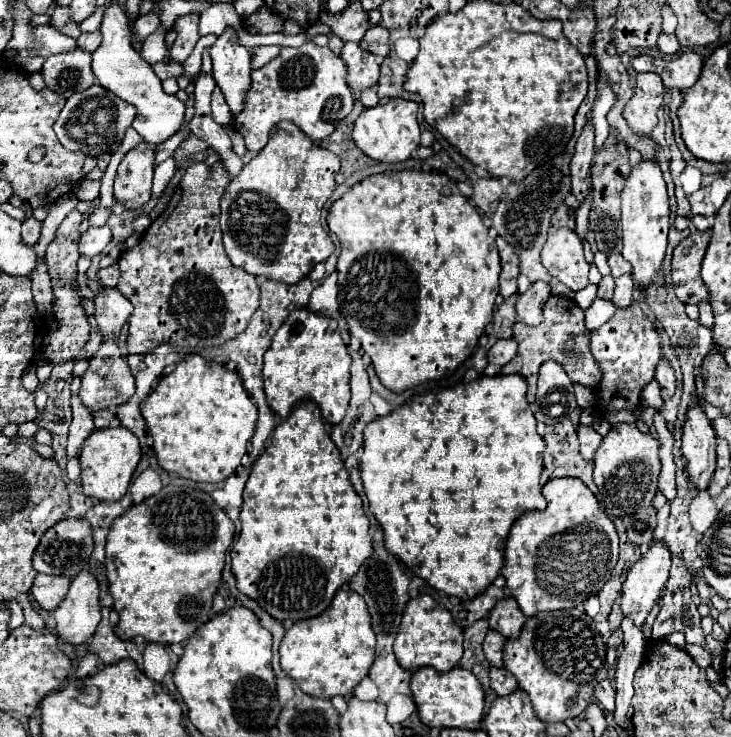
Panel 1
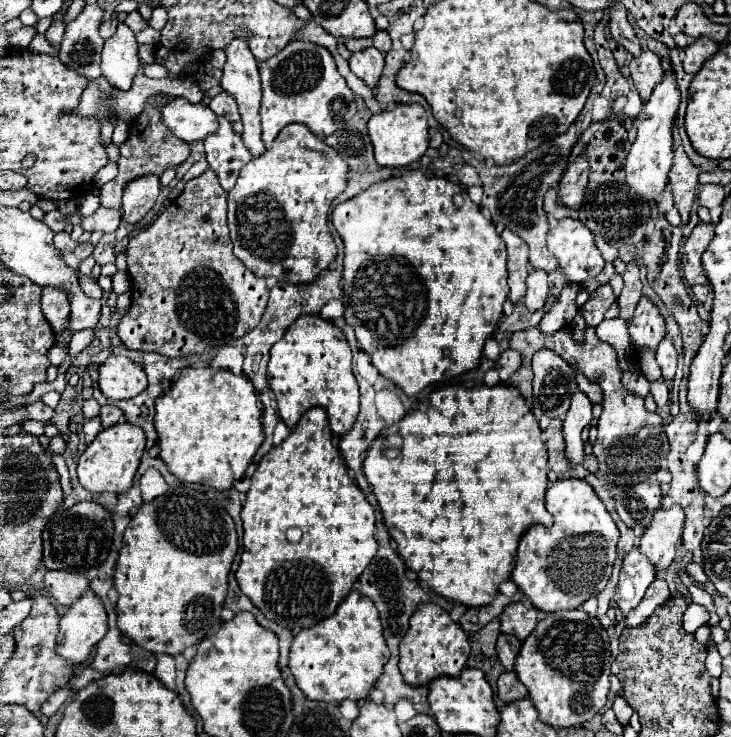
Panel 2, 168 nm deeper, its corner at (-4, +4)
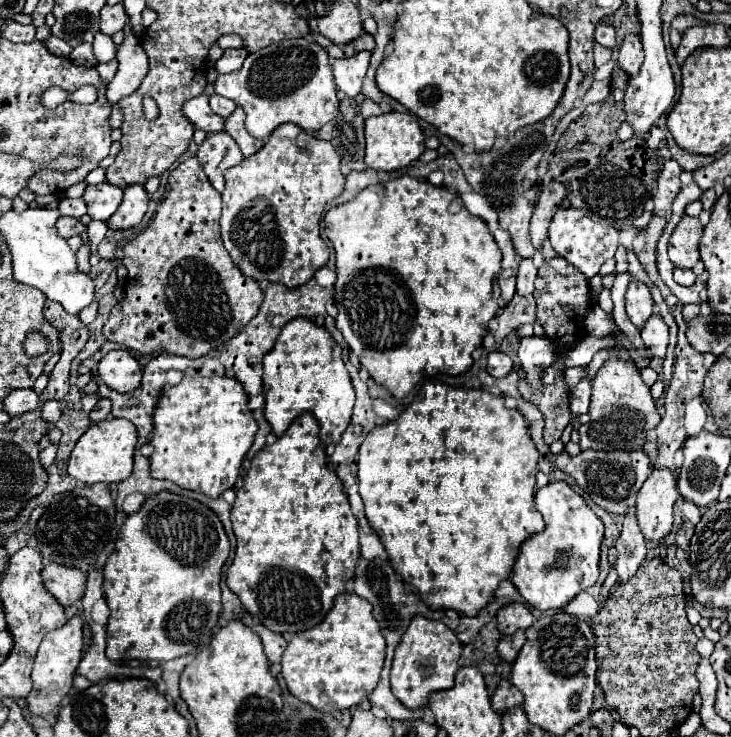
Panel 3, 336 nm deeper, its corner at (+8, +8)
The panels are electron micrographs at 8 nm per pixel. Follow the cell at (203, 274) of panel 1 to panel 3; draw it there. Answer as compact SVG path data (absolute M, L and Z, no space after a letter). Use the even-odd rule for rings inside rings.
M190 158L172 170L168 186L170 192L160 202L150 226L124 246L122 262L128 268L128 278L124 282L126 298L112 308L104 324L104 336L140 354L170 352L186 358L200 358L234 338L252 320L264 300L264 292L256 280L244 276L234 266L230 254L222 246L218 222L222 214L222 196L208 182L198 158Z

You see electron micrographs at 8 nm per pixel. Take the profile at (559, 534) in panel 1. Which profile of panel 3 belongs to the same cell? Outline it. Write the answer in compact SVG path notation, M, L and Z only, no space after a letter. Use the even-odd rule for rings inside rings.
M552 482L536 490L536 510L544 516L546 530L528 538L514 564L512 582L524 600L538 610L558 610L576 594L598 580L600 544L604 538L602 520L590 510L566 482Z

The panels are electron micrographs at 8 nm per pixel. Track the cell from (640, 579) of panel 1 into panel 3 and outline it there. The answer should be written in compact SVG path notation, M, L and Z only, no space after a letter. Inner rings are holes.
M652 468L650 476L642 484L636 498L636 508L646 540L660 542L672 530L672 506L680 496L676 490L676 480L676 472L668 468Z

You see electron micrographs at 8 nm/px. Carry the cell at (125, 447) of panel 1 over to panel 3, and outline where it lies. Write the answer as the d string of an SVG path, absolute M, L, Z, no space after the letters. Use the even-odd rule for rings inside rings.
M120 418L96 422L76 442L72 456L68 460L68 474L84 484L96 484L96 482L118 484L132 474L136 442L138 442L138 434L132 422L120 420Z

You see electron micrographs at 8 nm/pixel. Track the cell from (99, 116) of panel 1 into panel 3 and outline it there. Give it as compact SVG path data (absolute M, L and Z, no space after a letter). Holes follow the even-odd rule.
M82 43L76 46L69 55L69 58L73 60L76 64L87 68L90 66L96 67L96 65L98 65L98 62L94 58L92 52L91 43Z

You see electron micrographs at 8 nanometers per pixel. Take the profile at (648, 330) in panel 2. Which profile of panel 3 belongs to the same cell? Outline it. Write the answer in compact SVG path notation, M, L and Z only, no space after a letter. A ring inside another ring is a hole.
M632 280L628 286L626 314L634 322L636 328L642 328L642 324L654 314L654 302L650 296L650 288L640 280Z

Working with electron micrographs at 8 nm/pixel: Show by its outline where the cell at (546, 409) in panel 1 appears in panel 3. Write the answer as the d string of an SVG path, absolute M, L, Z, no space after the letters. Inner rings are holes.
M528 336L520 340L518 346L518 358L522 362L522 368L526 370L526 382L532 384L532 388L542 388L540 376L548 366L556 362L556 348L550 338L544 336Z

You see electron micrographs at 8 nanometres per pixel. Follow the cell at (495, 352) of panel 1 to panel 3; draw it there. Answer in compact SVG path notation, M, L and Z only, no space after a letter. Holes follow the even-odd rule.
M492 352L490 356L488 356L488 374L490 376L494 376L494 378L504 378L504 376L508 376L510 372L512 372L512 368L514 368L514 362L512 362L512 358L510 356L506 356L504 352Z

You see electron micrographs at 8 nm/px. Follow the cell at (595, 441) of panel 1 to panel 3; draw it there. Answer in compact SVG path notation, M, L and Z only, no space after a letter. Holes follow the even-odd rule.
M642 448L634 450L634 452L628 452L628 450L610 450L610 452L582 450L578 456L560 452L560 454L556 454L554 464L562 472L570 474L584 492L588 488L590 498L598 506L602 506L604 510L608 510L612 514L626 514L626 512L634 510L636 494L638 494L640 486L644 484L644 478L648 478L648 474L652 470L650 460Z

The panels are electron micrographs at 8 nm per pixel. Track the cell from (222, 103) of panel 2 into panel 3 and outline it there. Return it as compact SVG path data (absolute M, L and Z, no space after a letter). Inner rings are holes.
M212 94L210 96L210 108L218 114L218 116L222 116L222 118L228 118L234 110L236 110L236 104L232 102L232 100L228 100L228 98L224 98L224 96L218 96L218 94Z

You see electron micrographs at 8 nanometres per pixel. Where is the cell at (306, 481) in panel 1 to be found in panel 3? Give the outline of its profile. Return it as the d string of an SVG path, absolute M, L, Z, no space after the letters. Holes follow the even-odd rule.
M302 414L272 446L260 450L252 460L244 486L236 492L230 516L236 534L236 558L228 570L226 584L252 616L268 630L280 634L294 634L320 624L334 598L346 590L346 582L354 576L360 558L358 520L350 510L340 478L328 466L318 432L316 418Z

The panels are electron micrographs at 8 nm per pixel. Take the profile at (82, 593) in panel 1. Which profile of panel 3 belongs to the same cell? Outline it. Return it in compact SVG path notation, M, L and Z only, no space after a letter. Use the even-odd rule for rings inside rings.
M76 614L74 618L70 618L60 630L52 630L48 636L44 636L40 648L38 648L38 656L34 662L34 670L32 670L32 680L34 680L34 688L30 690L26 704L30 714L34 716L44 716L48 712L54 712L62 700L68 696L70 688L72 688L72 680L78 668L78 662L82 658L82 618L80 614Z

